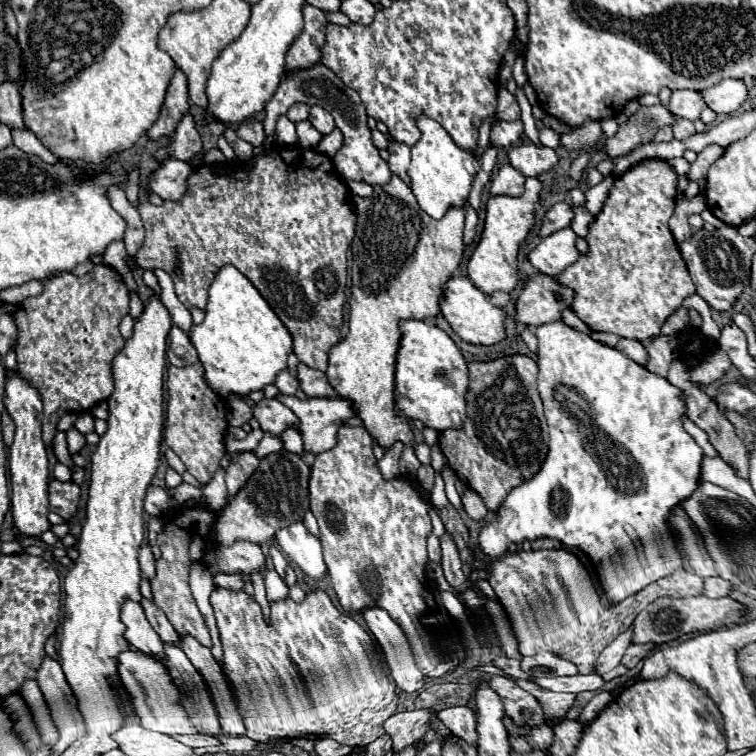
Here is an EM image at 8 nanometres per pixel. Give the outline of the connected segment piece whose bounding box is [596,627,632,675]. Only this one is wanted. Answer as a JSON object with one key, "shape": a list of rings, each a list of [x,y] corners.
{"shape":[[[628,627],[626,631],[622,631],[622,633],[602,651],[602,655],[598,657],[598,663],[596,663],[596,673],[604,675],[606,671],[614,669],[614,667],[620,663],[626,647],[628,647],[630,643],[632,643],[632,627]]]}

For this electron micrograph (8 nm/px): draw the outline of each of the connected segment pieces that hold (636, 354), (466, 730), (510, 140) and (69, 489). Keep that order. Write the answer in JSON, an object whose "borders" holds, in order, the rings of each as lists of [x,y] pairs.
{"borders":[[[[620,339],[620,343],[616,345],[616,349],[620,349],[622,353],[626,353],[630,359],[634,359],[640,365],[648,363],[648,351],[640,341],[634,339]]],[[[468,705],[446,707],[438,711],[438,719],[460,739],[476,745],[476,715]]],[[[500,121],[490,133],[490,139],[500,147],[512,147],[520,141],[522,135],[522,121]]],[[[58,479],[50,481],[50,511],[58,513],[64,521],[68,521],[80,503],[80,487],[72,481],[60,483]]]]}

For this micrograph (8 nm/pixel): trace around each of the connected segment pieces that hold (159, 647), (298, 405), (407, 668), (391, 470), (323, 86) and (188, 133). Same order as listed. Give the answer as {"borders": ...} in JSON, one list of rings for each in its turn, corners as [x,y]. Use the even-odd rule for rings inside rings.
{"borders":[[[[126,601],[122,605],[122,623],[126,625],[124,637],[130,641],[130,645],[134,645],[136,649],[140,649],[146,655],[154,655],[158,659],[166,659],[164,643],[162,643],[160,635],[148,623],[140,603]]],[[[296,395],[290,397],[280,397],[280,401],[290,407],[298,419],[300,419],[300,429],[302,429],[302,439],[304,439],[304,447],[308,453],[322,453],[326,449],[332,449],[336,445],[336,431],[340,429],[340,425],[348,419],[348,417],[356,417],[356,411],[352,407],[352,403],[348,399],[342,397],[326,397],[326,399],[298,399]]],[[[378,607],[366,609],[364,619],[382,645],[382,651],[386,655],[386,663],[390,667],[390,673],[396,681],[396,685],[406,693],[416,693],[424,687],[424,675],[414,663],[410,645],[402,633],[402,629],[392,621],[392,617]]],[[[398,441],[398,443],[390,445],[390,447],[386,449],[384,457],[380,459],[378,465],[380,465],[380,471],[382,471],[382,475],[384,475],[386,479],[392,479],[392,477],[398,475],[398,459],[400,459],[402,449],[404,449],[404,443]]],[[[320,63],[310,67],[310,69],[302,69],[298,73],[292,73],[292,75],[284,77],[282,85],[278,87],[274,97],[266,105],[266,117],[264,117],[266,143],[276,143],[274,127],[276,127],[278,117],[286,115],[288,107],[298,103],[298,101],[302,101],[306,105],[322,105],[324,109],[328,109],[334,115],[336,127],[344,135],[342,147],[332,157],[334,171],[338,171],[338,175],[342,175],[346,179],[354,179],[354,181],[366,181],[370,185],[384,185],[384,183],[390,181],[392,171],[390,171],[388,163],[380,157],[376,145],[372,143],[372,133],[370,133],[370,127],[368,127],[368,115],[366,115],[364,103],[360,101],[360,97],[354,89],[346,87],[334,71],[330,71],[328,67],[324,67]]],[[[186,113],[182,117],[182,121],[176,127],[172,145],[166,147],[166,149],[158,149],[154,157],[156,159],[166,159],[168,155],[172,155],[174,159],[182,159],[182,161],[190,161],[194,155],[198,155],[199,159],[203,159],[202,141],[196,128],[194,115]]]]}

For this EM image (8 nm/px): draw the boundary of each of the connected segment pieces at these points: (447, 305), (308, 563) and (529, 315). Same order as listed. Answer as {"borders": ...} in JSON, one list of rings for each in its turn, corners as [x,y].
{"borders":[[[[452,277],[444,285],[444,293],[446,293],[446,297],[440,303],[440,313],[446,317],[446,321],[452,325],[452,329],[466,343],[472,343],[472,345],[496,345],[498,341],[504,339],[504,335],[506,335],[504,321],[506,321],[508,313],[502,307],[496,307],[494,303],[490,303],[490,297],[486,293],[482,293],[472,283],[472,279]]],[[[292,523],[276,533],[276,541],[282,551],[296,563],[308,577],[320,581],[326,573],[326,563],[322,559],[322,545],[318,537],[310,535],[302,523]]],[[[536,273],[528,279],[516,303],[516,321],[524,325],[542,325],[562,321],[562,311],[570,309],[574,291],[562,287],[554,277]]]]}

